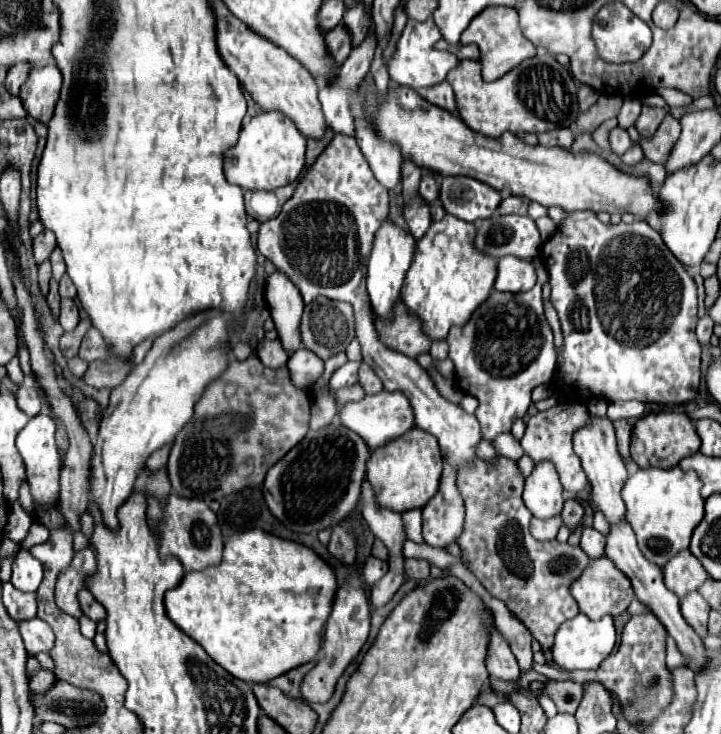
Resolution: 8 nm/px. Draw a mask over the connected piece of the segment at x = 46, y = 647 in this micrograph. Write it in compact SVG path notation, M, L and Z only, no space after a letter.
M34 617L34 619L26 619L26 621L16 621L20 635L24 639L26 651L30 655L34 653L48 653L54 647L54 633L50 629L50 625L46 625L42 619Z

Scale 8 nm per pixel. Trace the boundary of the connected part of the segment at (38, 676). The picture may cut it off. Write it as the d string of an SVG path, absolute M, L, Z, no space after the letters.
M40 667L38 671L34 671L34 673L30 675L28 685L30 685L30 689L34 689L34 691L38 691L38 693L40 693L40 691L46 693L46 689L50 689L50 685L54 685L54 681L56 681L54 673L48 671L48 669L44 669L44 667Z

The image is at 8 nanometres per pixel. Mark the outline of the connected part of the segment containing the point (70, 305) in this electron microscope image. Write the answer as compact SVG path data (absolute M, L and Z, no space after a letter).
M64 299L62 309L60 309L60 325L62 325L62 329L64 331L74 331L78 321L80 321L78 305L72 299Z

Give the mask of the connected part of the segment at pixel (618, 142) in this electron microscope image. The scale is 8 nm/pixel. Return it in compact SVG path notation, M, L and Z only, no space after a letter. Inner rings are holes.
M614 127L614 129L612 129L612 133L610 133L610 147L612 147L612 151L614 151L618 157L622 157L622 155L624 155L628 149L632 149L634 145L638 145L638 143L628 137L626 129L622 129L622 127Z

